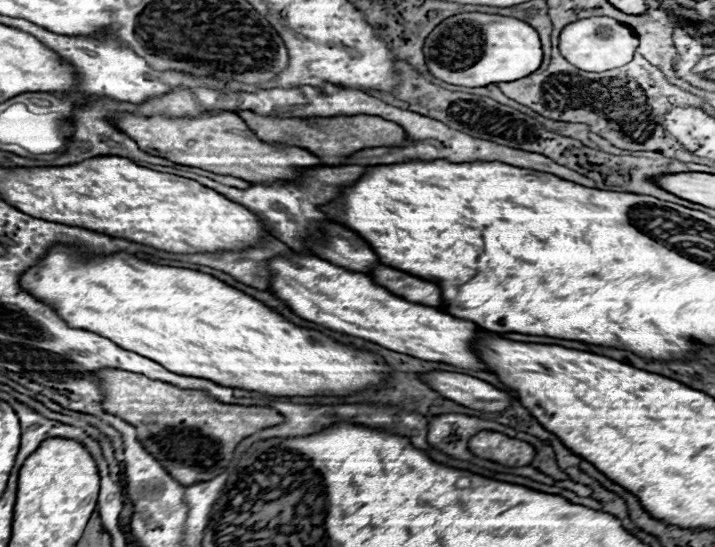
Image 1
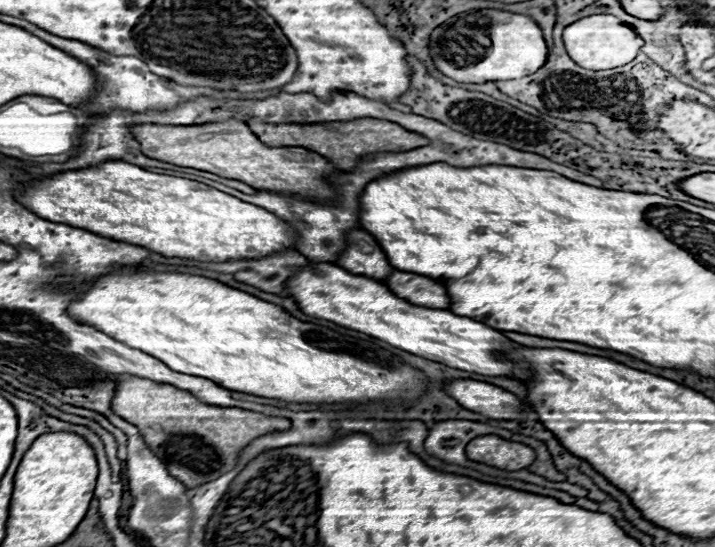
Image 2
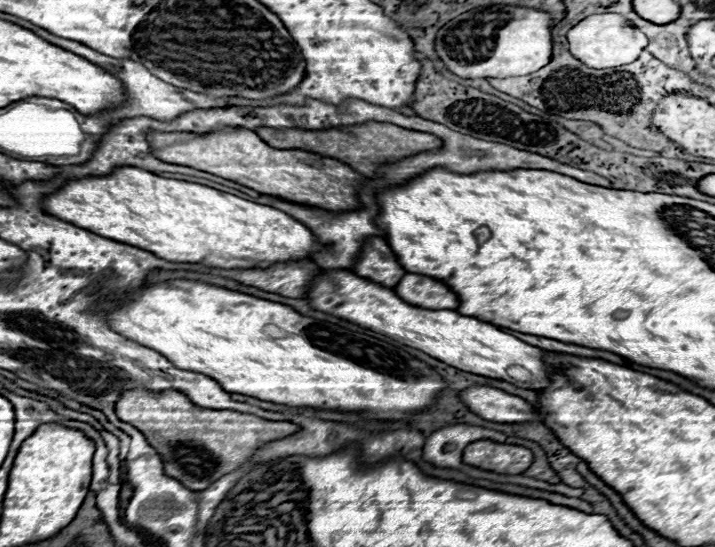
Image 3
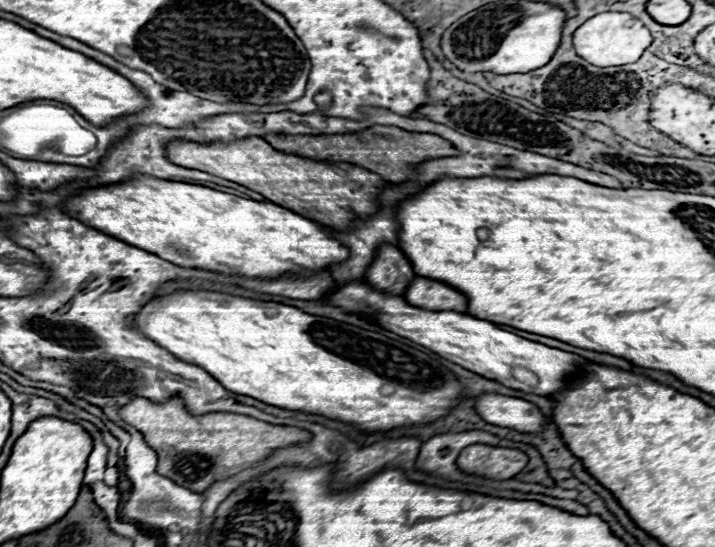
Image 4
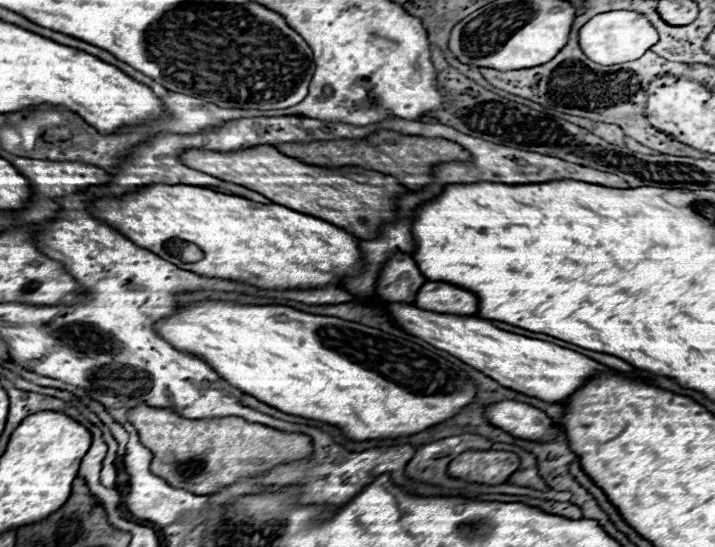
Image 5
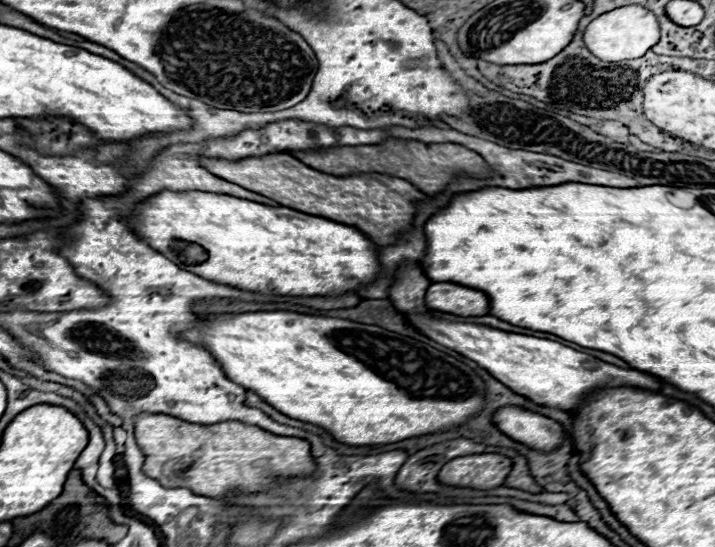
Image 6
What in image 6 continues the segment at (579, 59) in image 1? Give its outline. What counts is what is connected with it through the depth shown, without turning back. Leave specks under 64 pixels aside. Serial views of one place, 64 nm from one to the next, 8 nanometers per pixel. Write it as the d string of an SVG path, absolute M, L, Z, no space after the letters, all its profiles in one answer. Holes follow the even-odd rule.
M628 4L616 10L610 10L596 20L592 20L584 32L584 42L588 50L604 62L620 62L620 60L634 60L644 56L652 46L660 40L660 24L654 12L640 4Z

